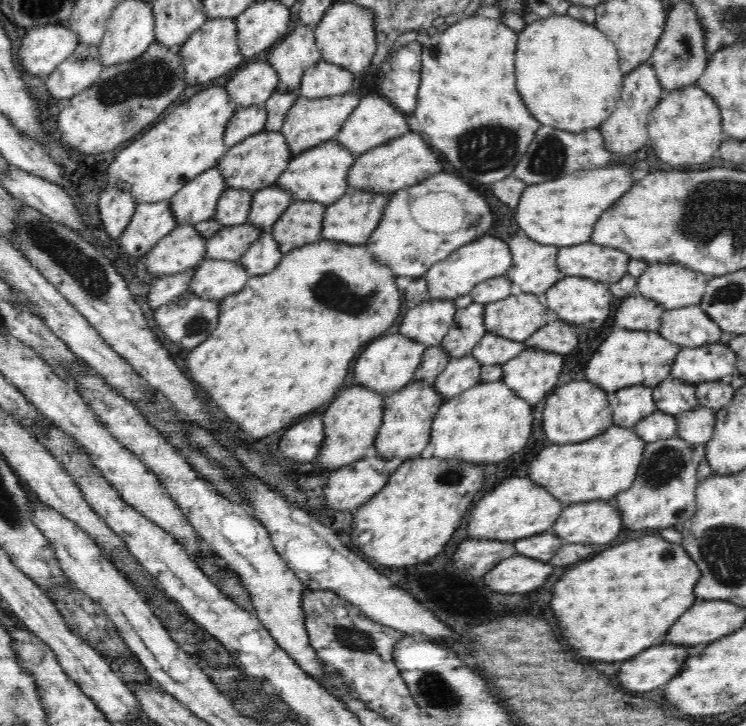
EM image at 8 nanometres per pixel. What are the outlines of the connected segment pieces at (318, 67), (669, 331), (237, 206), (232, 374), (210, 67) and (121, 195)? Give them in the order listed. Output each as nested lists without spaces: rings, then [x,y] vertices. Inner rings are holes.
[[[325,60],[306,69],[301,78],[300,94],[309,99],[346,94],[356,88],[356,77],[345,68]]]
[[[700,306],[670,310],[662,316],[662,338],[678,346],[694,348],[719,342],[722,333],[718,324]]]
[[[227,188],[218,202],[215,220],[222,227],[246,223],[252,208],[252,196],[248,190]]]
[[[321,239],[292,250],[268,274],[249,277],[246,286],[220,301],[218,328],[187,354],[181,364],[194,384],[198,384],[246,436],[264,438],[296,424],[300,416],[330,402],[344,378],[350,362],[362,346],[384,334],[404,306],[389,266],[374,259],[364,245],[348,245]]]
[[[216,18],[207,20],[198,30],[195,30],[187,41],[180,46],[179,57],[185,72],[186,86],[208,84],[226,72],[238,68],[242,64],[242,53],[237,43],[237,26],[234,18]]]
[[[106,187],[100,194],[98,209],[106,234],[116,240],[123,235],[132,221],[136,203],[124,188]]]

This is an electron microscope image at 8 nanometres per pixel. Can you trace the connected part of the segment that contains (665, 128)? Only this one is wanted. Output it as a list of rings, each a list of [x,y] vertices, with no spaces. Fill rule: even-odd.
[[[697,84],[664,93],[658,106],[650,113],[648,134],[650,146],[660,162],[666,162],[674,168],[710,162],[724,140],[720,110],[712,97]]]

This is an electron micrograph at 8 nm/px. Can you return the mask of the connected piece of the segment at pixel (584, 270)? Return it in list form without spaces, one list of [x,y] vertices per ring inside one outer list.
[[[580,244],[580,246],[570,246],[570,248],[559,248],[557,256],[557,267],[563,276],[584,276],[584,278],[594,278],[598,282],[606,282],[606,288],[610,284],[618,282],[622,276],[628,272],[628,256],[620,250],[610,250],[602,248],[596,244]]]

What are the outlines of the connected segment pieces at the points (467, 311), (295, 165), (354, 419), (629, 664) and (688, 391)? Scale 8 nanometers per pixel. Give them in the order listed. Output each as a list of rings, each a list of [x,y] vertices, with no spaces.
[[[472,302],[455,312],[454,323],[441,342],[450,358],[462,358],[472,354],[473,348],[488,332],[484,327],[484,309],[484,304]]]
[[[330,139],[293,156],[275,184],[292,195],[292,202],[313,201],[325,207],[334,205],[347,193],[347,174],[355,160],[355,156],[347,148],[335,139]]]
[[[350,386],[342,390],[328,406],[328,410],[322,416],[325,437],[315,462],[324,468],[326,474],[365,458],[366,448],[375,443],[374,438],[382,424],[383,396],[384,394],[376,394],[362,386]]]
[[[672,644],[652,646],[636,654],[636,658],[630,658],[622,664],[618,672],[618,682],[624,690],[630,692],[656,690],[678,674],[686,658],[688,658],[688,648]]]
[[[670,376],[653,387],[653,399],[658,410],[675,416],[699,406],[695,385]]]

